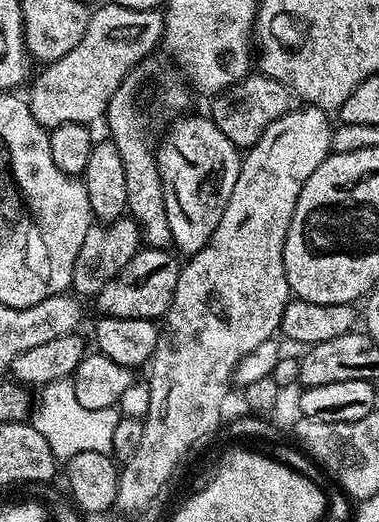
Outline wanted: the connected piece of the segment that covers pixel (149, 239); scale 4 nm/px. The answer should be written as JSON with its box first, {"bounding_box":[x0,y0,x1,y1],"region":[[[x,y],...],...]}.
{"bounding_box":[106,60,190,250],"region":[[[152,60],[141,61],[122,79],[108,104],[106,122],[112,132],[109,133],[110,139],[118,147],[118,155],[122,155],[122,171],[126,171],[127,216],[140,228],[140,240],[147,248],[171,250],[173,244],[170,223],[166,220],[164,184],[156,166],[154,145],[148,142],[148,136],[189,112],[190,85],[175,64]]]}

